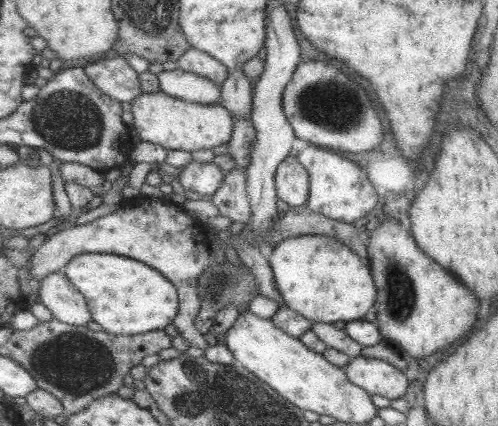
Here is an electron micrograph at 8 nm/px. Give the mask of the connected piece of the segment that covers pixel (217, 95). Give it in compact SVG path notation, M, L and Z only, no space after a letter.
M177 66L172 71L158 73L160 90L175 98L199 104L217 104L221 101L221 85L210 78Z

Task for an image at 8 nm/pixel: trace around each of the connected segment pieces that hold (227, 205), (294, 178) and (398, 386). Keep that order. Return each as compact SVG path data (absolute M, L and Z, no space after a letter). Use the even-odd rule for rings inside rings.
M234 167L227 172L225 182L211 199L219 207L221 215L235 222L249 223L252 218L252 204L247 169Z
M289 156L276 174L276 187L280 200L290 207L308 204L310 197L310 174L298 156Z
M361 355L348 364L346 372L351 382L371 395L396 400L403 398L409 391L409 380L405 371L385 360Z

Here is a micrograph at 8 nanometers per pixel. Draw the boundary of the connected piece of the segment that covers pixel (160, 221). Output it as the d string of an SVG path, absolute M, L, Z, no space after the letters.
M160 198L151 202L143 200L139 206L119 208L88 223L56 232L36 250L30 273L42 281L48 274L63 271L73 257L85 253L120 254L147 263L178 286L180 309L174 326L193 346L199 346L204 351L210 344L196 325L202 309L198 284L199 277L212 261L213 240L209 229L189 214L181 201L173 198Z

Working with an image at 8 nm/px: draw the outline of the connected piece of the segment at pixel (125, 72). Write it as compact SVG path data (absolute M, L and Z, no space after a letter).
M114 53L104 59L84 66L91 80L111 98L131 104L141 93L145 92L137 72L125 56Z

